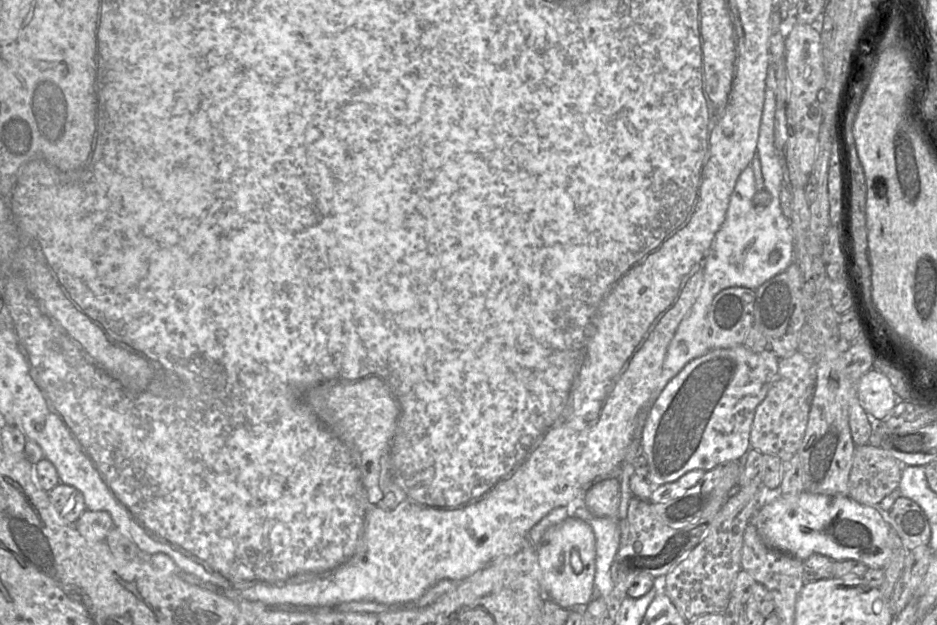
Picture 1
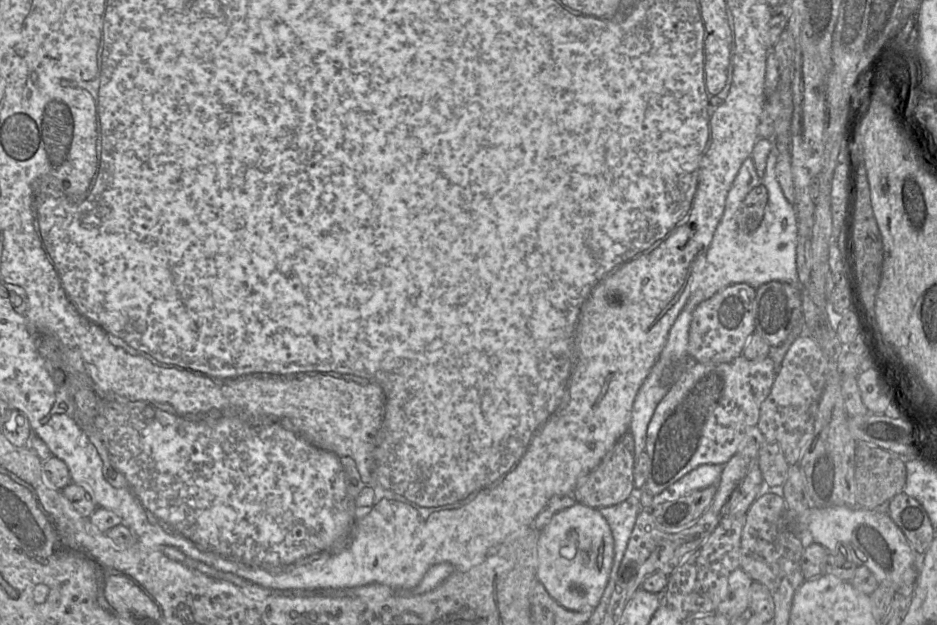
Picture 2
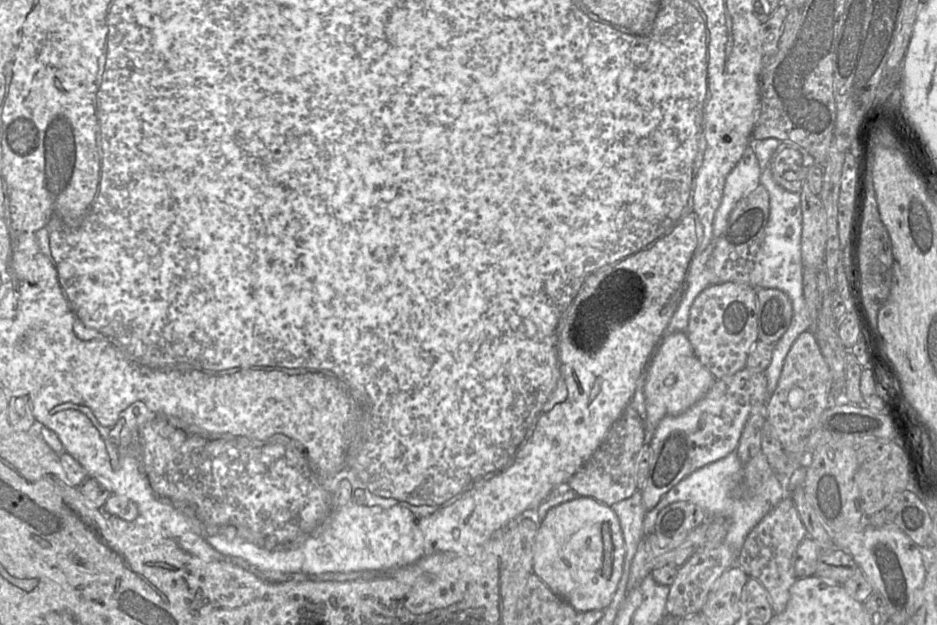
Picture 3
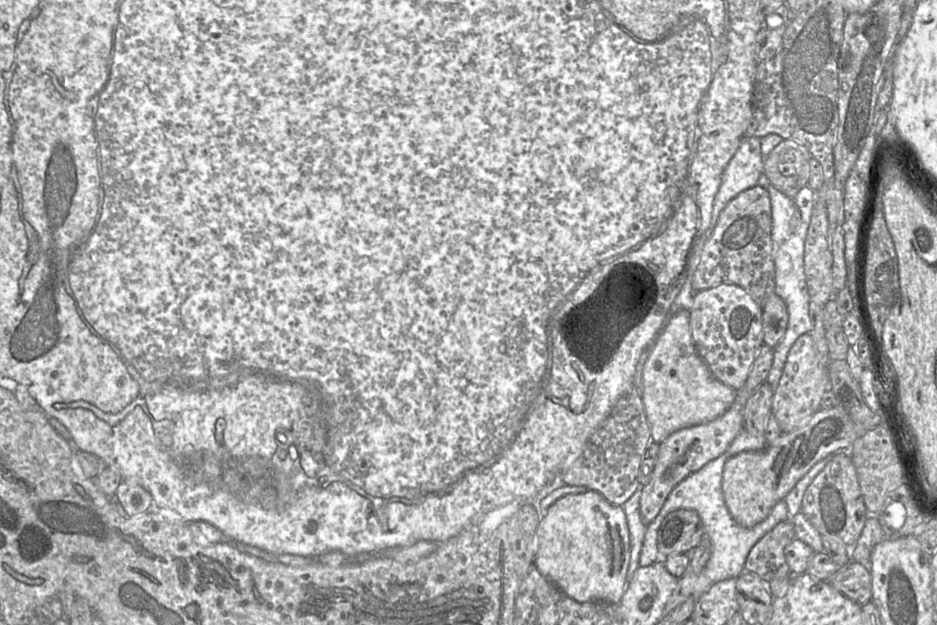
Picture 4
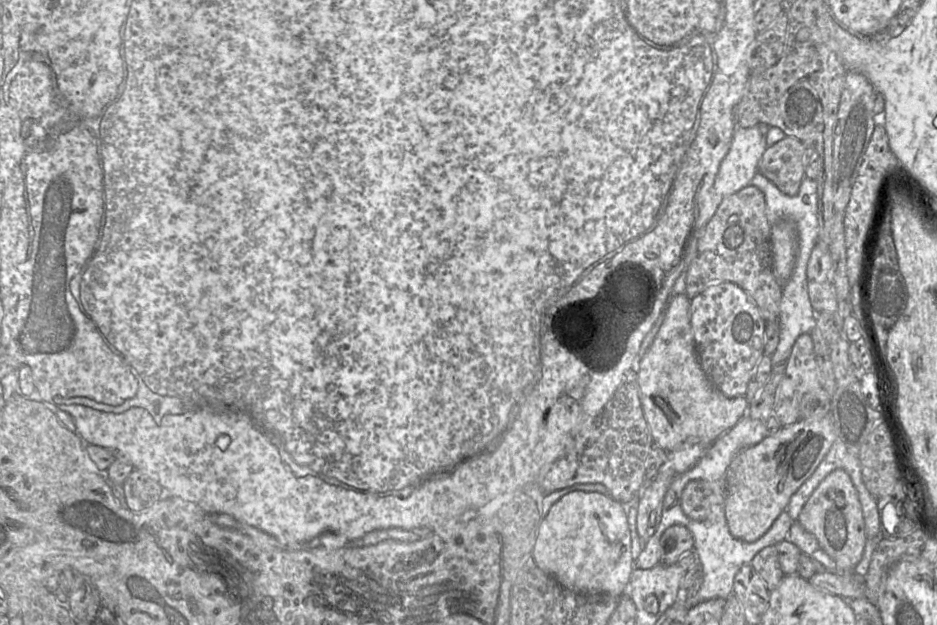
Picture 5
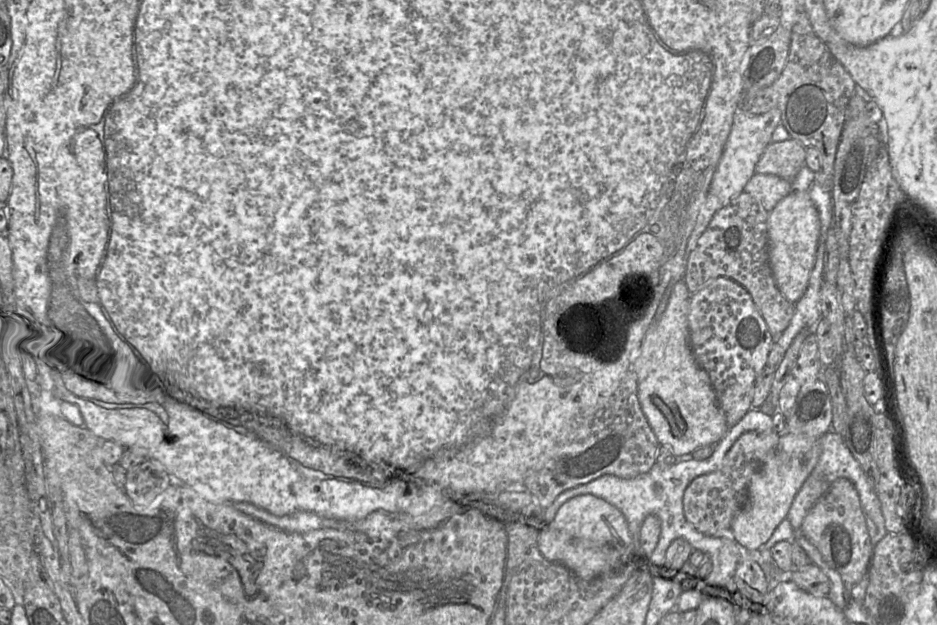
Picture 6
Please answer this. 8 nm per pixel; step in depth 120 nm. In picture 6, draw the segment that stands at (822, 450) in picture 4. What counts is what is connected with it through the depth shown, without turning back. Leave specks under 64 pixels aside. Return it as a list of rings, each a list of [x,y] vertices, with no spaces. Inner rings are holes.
[[[790,432],[781,434],[777,446],[768,453],[750,480],[747,503],[731,524],[732,538],[748,550],[757,550],[764,545],[777,526],[787,518],[793,499],[815,468],[819,458],[818,438]]]

